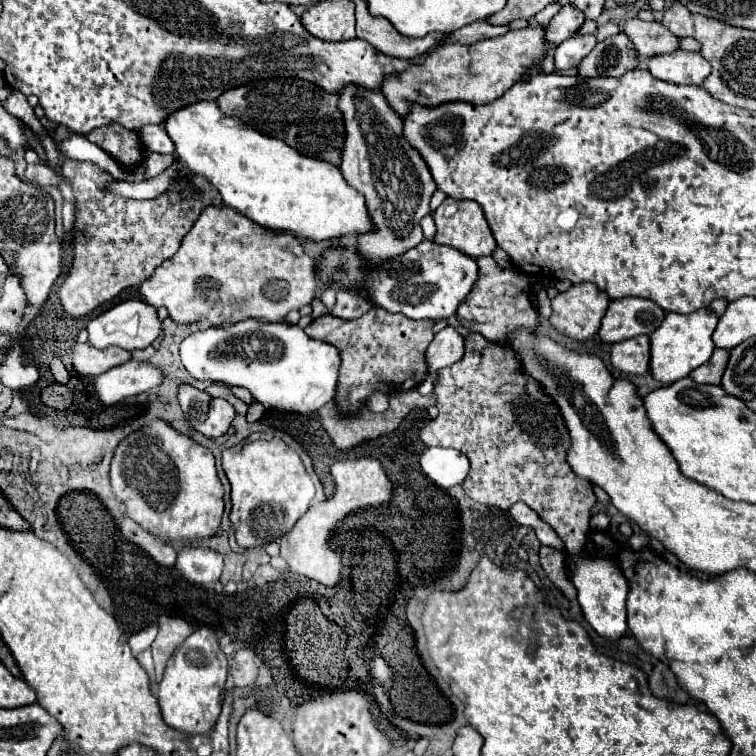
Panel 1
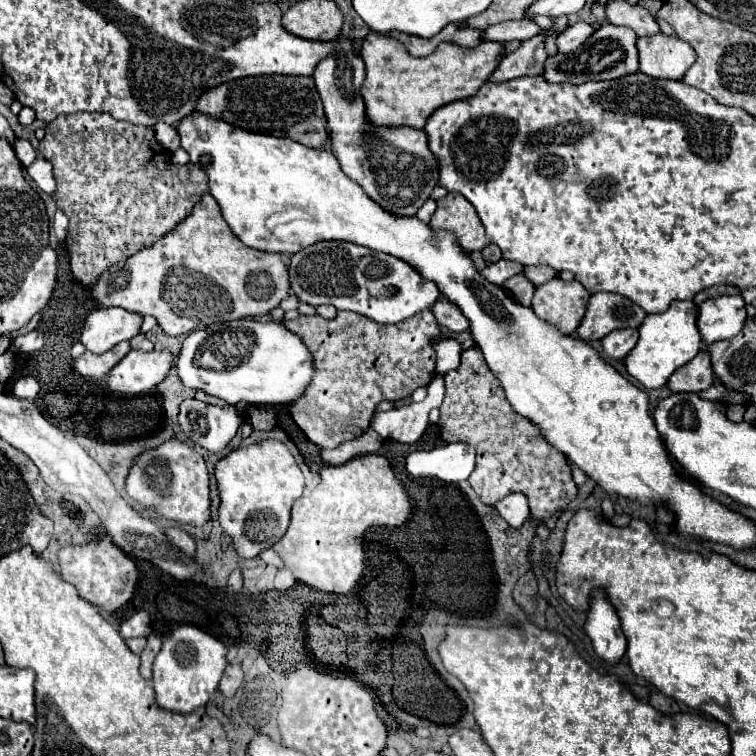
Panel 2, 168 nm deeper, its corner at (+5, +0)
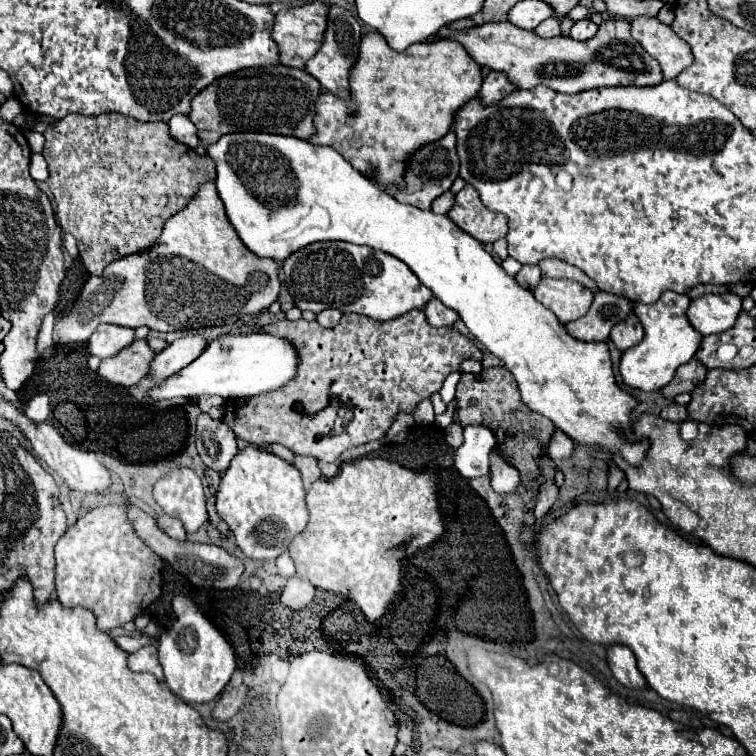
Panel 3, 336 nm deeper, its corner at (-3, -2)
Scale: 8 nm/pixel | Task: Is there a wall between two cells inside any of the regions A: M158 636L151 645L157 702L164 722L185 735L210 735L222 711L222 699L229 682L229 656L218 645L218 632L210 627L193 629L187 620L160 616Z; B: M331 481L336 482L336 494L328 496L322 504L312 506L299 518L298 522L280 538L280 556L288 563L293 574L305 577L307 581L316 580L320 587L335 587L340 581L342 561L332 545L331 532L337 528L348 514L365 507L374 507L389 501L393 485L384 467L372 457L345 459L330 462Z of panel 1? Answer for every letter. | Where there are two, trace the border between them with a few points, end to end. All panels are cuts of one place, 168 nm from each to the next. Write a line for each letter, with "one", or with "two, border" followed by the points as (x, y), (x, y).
A: two, border (195, 629), (167, 659), (167, 664), (158, 683)
B: one

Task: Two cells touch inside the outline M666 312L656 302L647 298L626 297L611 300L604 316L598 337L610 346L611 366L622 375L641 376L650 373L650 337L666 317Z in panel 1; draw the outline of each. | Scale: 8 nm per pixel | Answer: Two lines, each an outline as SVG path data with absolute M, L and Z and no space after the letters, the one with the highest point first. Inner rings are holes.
M626 297L611 300L598 337L609 346L623 340L651 335L666 317L656 302L647 298Z
M649 335L623 340L610 346L611 366L626 377L650 373L650 359Z

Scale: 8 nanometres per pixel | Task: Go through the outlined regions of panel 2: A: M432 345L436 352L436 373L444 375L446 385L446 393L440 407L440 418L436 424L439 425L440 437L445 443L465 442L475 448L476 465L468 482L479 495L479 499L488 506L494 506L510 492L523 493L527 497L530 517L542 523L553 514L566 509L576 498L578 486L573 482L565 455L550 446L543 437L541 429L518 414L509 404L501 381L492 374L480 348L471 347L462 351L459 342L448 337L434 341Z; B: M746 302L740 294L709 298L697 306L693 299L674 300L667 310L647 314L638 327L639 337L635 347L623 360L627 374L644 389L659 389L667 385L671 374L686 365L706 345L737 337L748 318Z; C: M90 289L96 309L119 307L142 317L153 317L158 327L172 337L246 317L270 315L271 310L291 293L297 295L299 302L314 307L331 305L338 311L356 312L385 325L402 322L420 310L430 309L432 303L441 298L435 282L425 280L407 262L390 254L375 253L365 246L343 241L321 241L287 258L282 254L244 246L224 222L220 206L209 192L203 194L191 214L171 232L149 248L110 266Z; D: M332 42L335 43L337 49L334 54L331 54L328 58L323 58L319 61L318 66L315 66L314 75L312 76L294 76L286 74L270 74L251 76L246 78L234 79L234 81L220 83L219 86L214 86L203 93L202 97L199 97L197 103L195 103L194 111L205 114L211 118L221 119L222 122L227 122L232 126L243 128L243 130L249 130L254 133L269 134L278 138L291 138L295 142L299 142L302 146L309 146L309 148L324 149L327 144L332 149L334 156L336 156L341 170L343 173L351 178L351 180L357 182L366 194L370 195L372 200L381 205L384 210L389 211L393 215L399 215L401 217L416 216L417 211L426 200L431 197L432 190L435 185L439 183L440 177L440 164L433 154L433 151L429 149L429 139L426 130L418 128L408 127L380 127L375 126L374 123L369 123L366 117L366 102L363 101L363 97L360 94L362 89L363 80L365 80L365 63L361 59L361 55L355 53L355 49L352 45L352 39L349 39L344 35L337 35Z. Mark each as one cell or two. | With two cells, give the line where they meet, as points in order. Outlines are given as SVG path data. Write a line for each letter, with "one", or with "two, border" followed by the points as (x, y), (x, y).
A: two, border (462, 351), (458, 365), (444, 375)
B: two, border (697, 306), (695, 324), (703, 346)
C: two, border (286, 258), (288, 282), (291, 292)
D: two, border (312, 76), (326, 118), (329, 135), (328, 144)

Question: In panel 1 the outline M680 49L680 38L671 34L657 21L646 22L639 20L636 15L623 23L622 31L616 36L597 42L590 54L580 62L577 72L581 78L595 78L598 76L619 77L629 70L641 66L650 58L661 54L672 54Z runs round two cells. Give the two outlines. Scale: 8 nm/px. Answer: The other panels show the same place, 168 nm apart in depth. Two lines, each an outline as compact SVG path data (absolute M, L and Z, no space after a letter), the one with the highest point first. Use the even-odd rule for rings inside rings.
M634 15L623 23L622 30L632 42L642 63L680 49L680 38L657 21L646 22Z
M622 30L616 36L597 42L578 65L577 72L581 78L619 77L641 64L636 49Z

